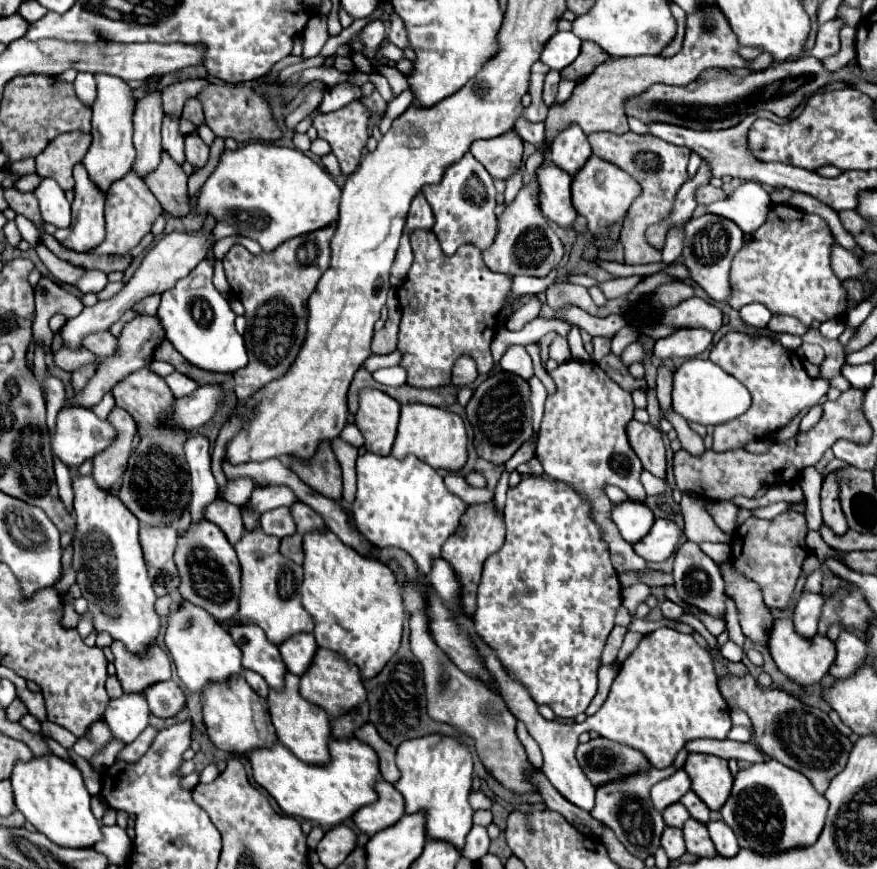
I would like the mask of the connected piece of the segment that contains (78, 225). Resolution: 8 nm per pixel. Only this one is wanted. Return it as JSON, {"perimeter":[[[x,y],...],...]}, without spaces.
{"perimeter":[[[83,162],[73,168],[75,178],[75,200],[71,204],[73,224],[69,228],[61,228],[55,232],[55,238],[75,252],[87,252],[103,242],[105,238],[105,192],[101,192],[89,174],[85,172]]]}

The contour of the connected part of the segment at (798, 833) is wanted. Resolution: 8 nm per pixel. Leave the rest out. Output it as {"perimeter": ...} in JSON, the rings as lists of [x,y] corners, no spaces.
{"perimeter":[[[767,760],[739,770],[731,796],[721,808],[721,816],[737,834],[741,848],[781,852],[795,846],[809,846],[817,840],[825,824],[827,800],[801,772],[795,772],[781,762]]]}

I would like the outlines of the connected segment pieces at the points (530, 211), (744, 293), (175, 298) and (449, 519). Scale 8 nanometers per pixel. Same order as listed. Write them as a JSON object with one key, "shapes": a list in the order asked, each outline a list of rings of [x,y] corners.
{"shapes":[[[[537,178],[529,184],[525,184],[515,202],[505,208],[503,216],[499,218],[499,234],[489,250],[483,252],[485,264],[493,272],[503,274],[525,274],[525,276],[545,276],[553,266],[559,264],[563,256],[563,244],[557,238],[557,234],[551,230],[551,224],[543,216],[539,208],[539,184]]],[[[773,206],[767,216],[767,222],[757,232],[751,234],[751,244],[741,248],[733,260],[733,268],[731,268],[733,296],[729,304],[741,310],[749,302],[761,302],[771,310],[771,314],[793,316],[803,326],[811,326],[813,322],[827,322],[833,318],[841,318],[847,308],[847,294],[829,266],[831,242],[833,242],[831,230],[827,222],[821,220],[819,216],[801,212],[791,206]]],[[[201,260],[189,276],[181,278],[173,288],[163,292],[157,316],[169,342],[191,364],[213,372],[235,372],[247,366],[243,336],[235,330],[235,312],[215,290],[211,264],[207,260]]],[[[367,452],[357,458],[357,496],[351,506],[357,530],[379,548],[405,550],[425,576],[431,560],[441,554],[443,542],[459,526],[465,508],[463,500],[449,494],[443,478],[417,456],[397,460]]]]}

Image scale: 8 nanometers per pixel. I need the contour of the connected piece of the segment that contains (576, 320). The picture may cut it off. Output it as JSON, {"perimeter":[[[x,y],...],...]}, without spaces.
{"perimeter":[[[571,306],[569,310],[563,312],[563,318],[575,326],[579,326],[581,330],[585,330],[587,334],[591,336],[615,336],[627,322],[621,314],[609,314],[605,318],[599,318],[599,316],[591,316],[589,312],[577,308],[577,306]]]}

